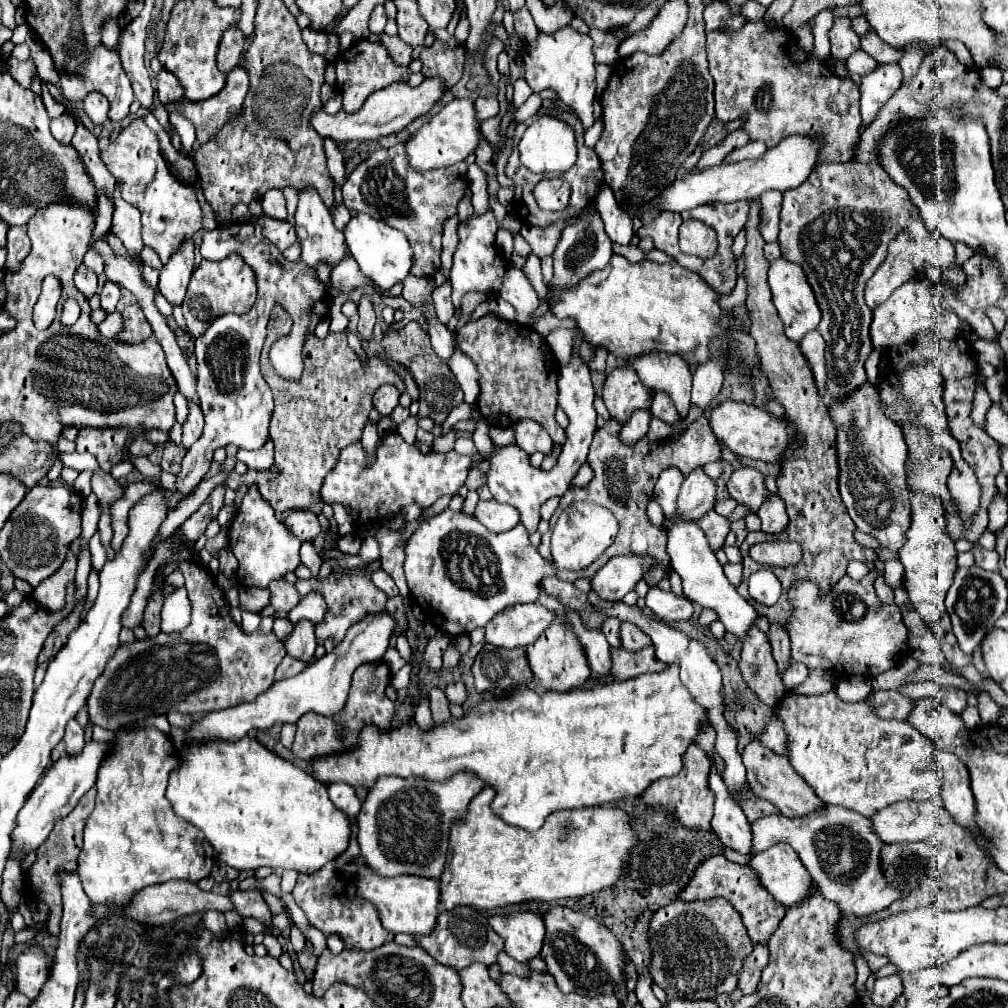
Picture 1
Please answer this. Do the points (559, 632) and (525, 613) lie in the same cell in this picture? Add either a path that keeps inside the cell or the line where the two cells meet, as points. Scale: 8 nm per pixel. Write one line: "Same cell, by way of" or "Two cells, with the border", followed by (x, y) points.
Two cells, with the border (525, 647), (534, 644), (555, 618), (553, 611), (549, 611), (542, 603), (538, 603)

